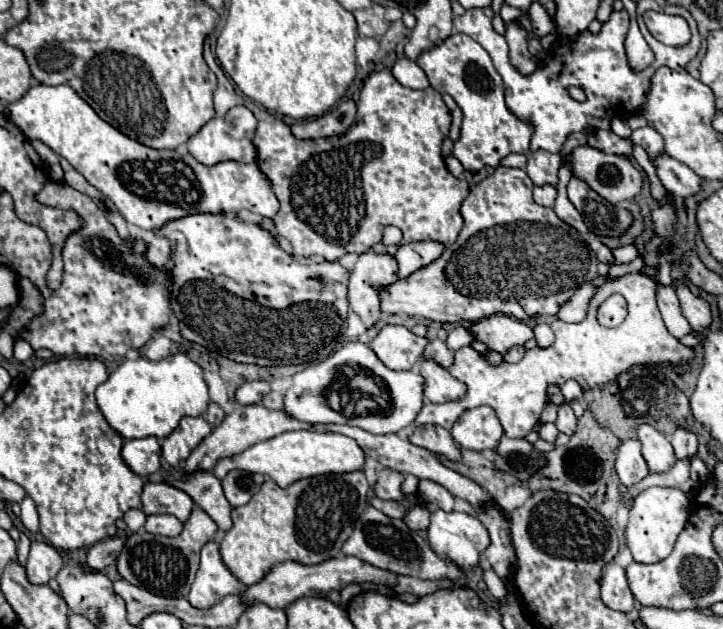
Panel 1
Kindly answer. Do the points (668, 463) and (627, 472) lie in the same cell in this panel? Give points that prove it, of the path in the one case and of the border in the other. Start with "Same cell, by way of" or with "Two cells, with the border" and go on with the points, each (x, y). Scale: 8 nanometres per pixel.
Two cells, with the border (636, 437), (640, 440), (640, 443), (642, 444), (642, 455), (644, 456), (646, 463), (648, 464), (650, 474)

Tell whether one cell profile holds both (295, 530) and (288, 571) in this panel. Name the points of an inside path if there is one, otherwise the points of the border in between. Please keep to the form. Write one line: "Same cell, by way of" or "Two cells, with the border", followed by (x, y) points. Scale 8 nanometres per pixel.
Two cells, with the border (245, 586), (258, 583), (270, 572), (270, 569), (275, 564), (284, 561), (295, 561), (302, 565), (315, 565), (319, 562), (344, 555)

